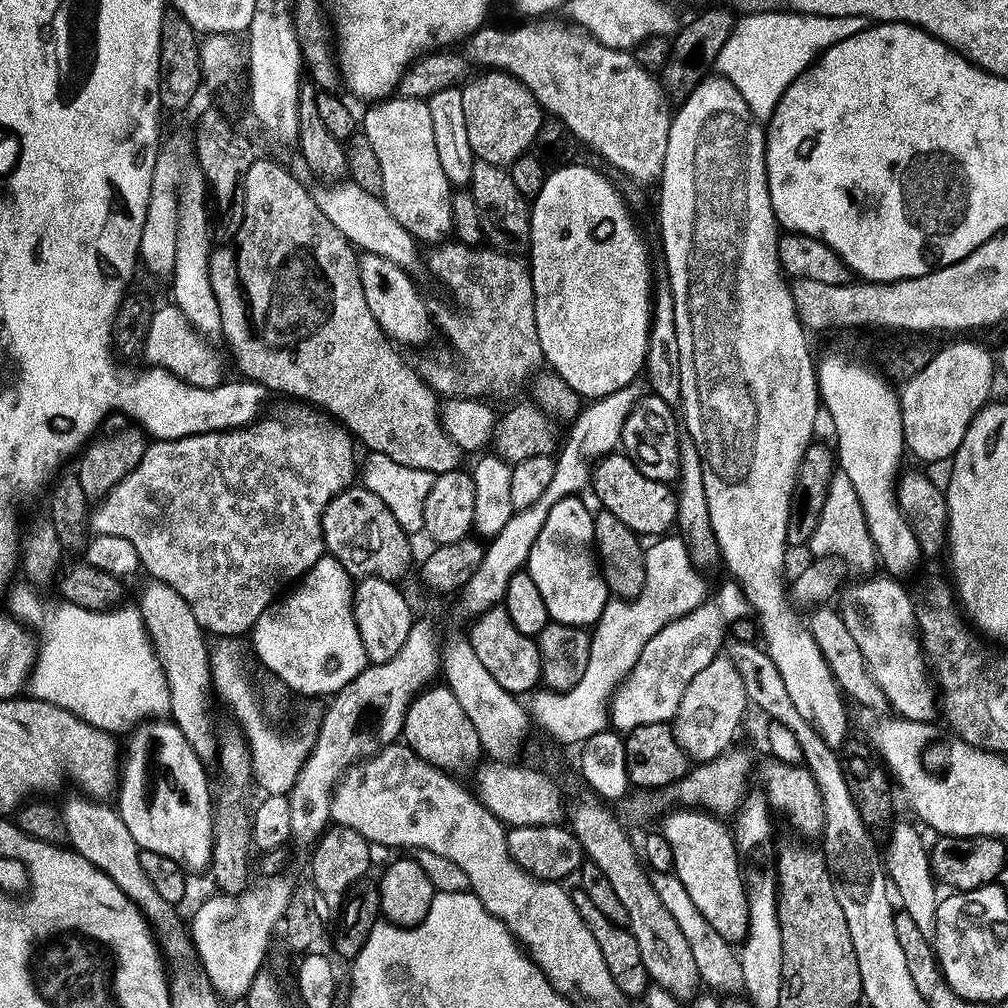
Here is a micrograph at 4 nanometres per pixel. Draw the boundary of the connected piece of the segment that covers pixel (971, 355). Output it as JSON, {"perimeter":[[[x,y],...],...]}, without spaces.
{"perimeter":[[[960,340],[957,344],[944,344],[943,347],[935,353],[932,361],[926,366],[921,373],[914,376],[908,380],[907,383],[903,385],[902,391],[899,393],[900,398],[900,413],[902,414],[902,426],[904,427],[904,443],[906,445],[907,451],[912,452],[917,456],[918,459],[924,460],[923,462],[931,462],[934,460],[946,460],[956,455],[958,446],[962,442],[962,438],[966,434],[966,430],[970,426],[970,422],[976,417],[977,412],[984,407],[985,404],[989,403],[990,396],[988,396],[988,391],[992,388],[992,372],[994,376],[994,356],[987,352],[980,344],[971,344],[968,340]]]}

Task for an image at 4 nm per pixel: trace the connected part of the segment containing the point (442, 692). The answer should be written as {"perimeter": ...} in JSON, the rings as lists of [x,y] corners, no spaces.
{"perimeter":[[[443,682],[424,688],[409,703],[402,740],[420,759],[449,774],[460,774],[456,772],[464,772],[467,768],[475,769],[482,760],[478,730],[474,730],[466,710],[462,710],[458,698],[454,698],[452,691]]]}

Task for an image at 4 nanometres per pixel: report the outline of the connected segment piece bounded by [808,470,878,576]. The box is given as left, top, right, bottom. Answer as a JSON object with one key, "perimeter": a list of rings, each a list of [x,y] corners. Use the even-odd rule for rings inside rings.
{"perimeter":[[[838,470],[833,473],[827,494],[824,496],[822,514],[811,532],[808,548],[813,559],[837,558],[842,564],[844,560],[845,566],[858,576],[867,575],[875,569],[874,566],[877,567],[876,547],[870,538],[861,502],[852,481],[844,472]]]}

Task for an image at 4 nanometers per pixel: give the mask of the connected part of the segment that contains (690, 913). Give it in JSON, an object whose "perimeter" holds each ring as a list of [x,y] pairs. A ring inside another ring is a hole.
{"perimeter":[[[675,871],[652,872],[651,877],[654,890],[658,890],[658,898],[662,901],[662,906],[666,906],[666,910],[672,915],[674,922],[678,922],[683,936],[686,937],[686,942],[690,945],[690,954],[694,954],[694,966],[698,966],[701,985],[705,989],[713,988],[713,990],[708,989],[713,993],[724,992],[727,988],[739,993],[743,989],[744,983],[737,949],[726,938],[722,938],[722,934],[718,934],[718,930],[714,930],[714,926],[710,926],[710,922],[706,922],[706,918],[702,918],[698,906],[694,906],[694,901],[690,899],[686,886],[682,886]]]}

